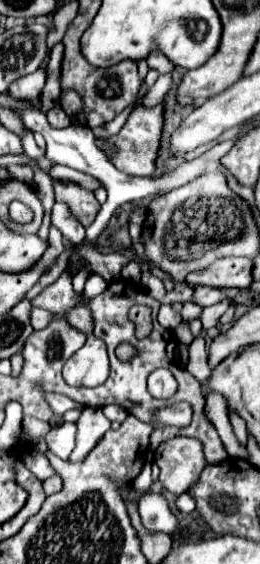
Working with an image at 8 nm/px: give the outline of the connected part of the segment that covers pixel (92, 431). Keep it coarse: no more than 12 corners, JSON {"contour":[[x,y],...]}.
{"contour":[[84,408],[78,420],[72,462],[82,460],[110,420],[100,408]]}

